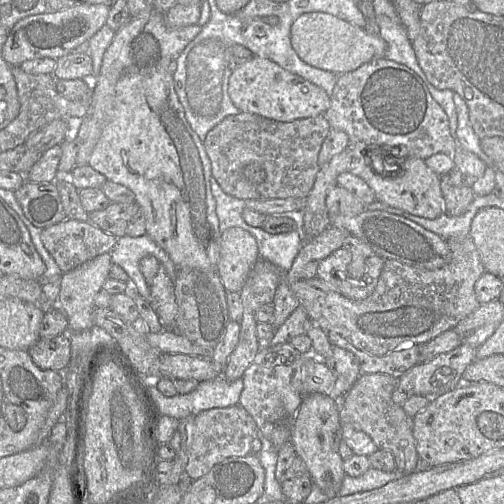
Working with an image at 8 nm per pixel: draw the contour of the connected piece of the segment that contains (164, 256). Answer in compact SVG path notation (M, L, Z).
M126 234L117 238L116 245L109 254L112 263L123 268L128 275L132 289L148 302L150 290L139 267L142 258L155 257L164 266L167 275L174 283L177 267L169 255L147 234L140 237L130 237Z

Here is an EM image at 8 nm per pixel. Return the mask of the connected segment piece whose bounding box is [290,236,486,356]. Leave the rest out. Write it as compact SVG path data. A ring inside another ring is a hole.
M471 236L449 238L449 261L441 268L428 270L386 259L373 293L364 300L351 300L318 277L290 284L311 322L326 333L335 331L354 347L373 356L384 356L407 345L422 345L458 322L480 305L474 286L486 272Z

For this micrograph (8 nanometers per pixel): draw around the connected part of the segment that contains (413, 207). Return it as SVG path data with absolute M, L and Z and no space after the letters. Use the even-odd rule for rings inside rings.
M367 153L365 155L361 155L361 157L354 157L350 167L349 172L354 174L355 176L360 177L363 179L369 187L374 191L376 199L389 205L394 208L402 209L410 214L428 218L428 219L435 219L439 217L441 214L445 212L444 208L444 198L441 191L440 186L440 176L436 174L434 171L432 171L425 163L423 159L417 158L417 157L406 157L402 160L402 163L399 163L399 159L395 159L400 166L389 166L387 168L383 168L382 170L385 171L394 171L393 174L387 174L388 176L394 175L395 177L386 177L380 175L375 168L373 167L370 159L370 153Z

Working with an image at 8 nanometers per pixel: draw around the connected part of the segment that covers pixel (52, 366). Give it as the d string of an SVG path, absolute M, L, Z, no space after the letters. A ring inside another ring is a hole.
M63 334L51 339L40 338L27 352L40 369L63 371L71 359L69 336Z

